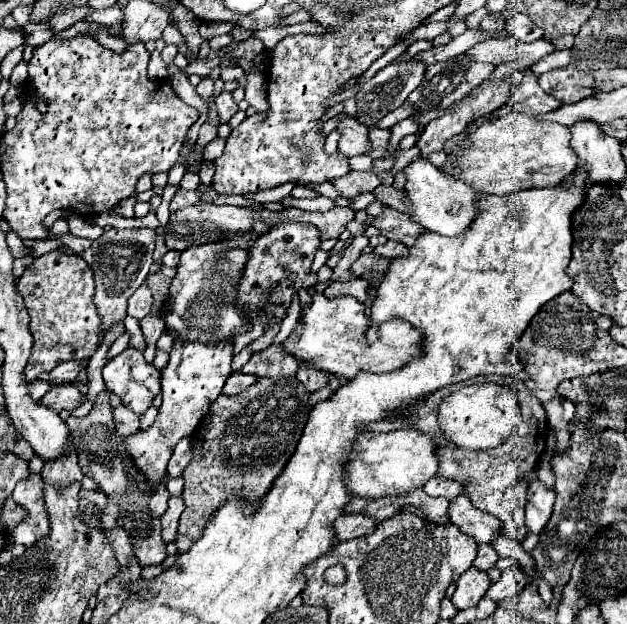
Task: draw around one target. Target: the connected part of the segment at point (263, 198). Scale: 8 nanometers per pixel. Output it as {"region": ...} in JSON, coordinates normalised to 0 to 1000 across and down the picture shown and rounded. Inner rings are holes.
{"region":[[[453,293],[453,296],[443,296],[437,303],[424,303],[424,306],[411,306],[405,313],[388,313],[396,319],[408,319],[415,325],[450,325],[456,316],[463,316],[463,306],[469,303],[469,293]]]}

